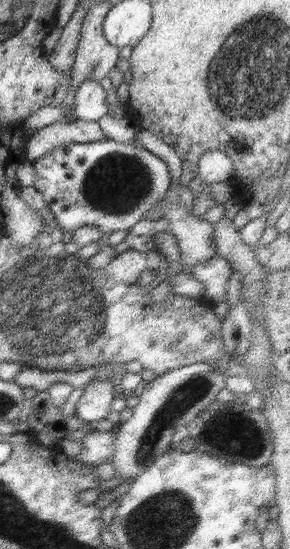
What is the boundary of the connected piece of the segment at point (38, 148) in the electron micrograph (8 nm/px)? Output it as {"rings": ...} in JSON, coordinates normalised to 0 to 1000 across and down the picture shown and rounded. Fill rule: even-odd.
{"rings":[[[262,217],[245,224],[186,222],[131,235],[93,251],[83,291],[114,297],[176,273],[241,260],[341,259],[372,253],[334,220]]]}

